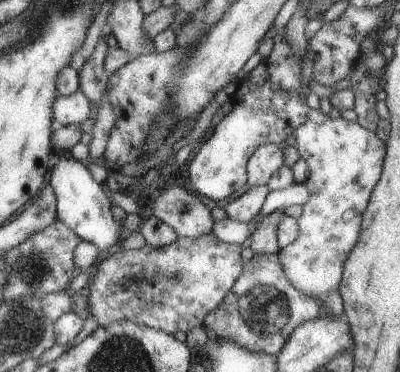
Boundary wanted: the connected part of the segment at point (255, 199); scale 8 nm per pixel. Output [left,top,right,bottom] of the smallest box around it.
[223,185,269,222]

